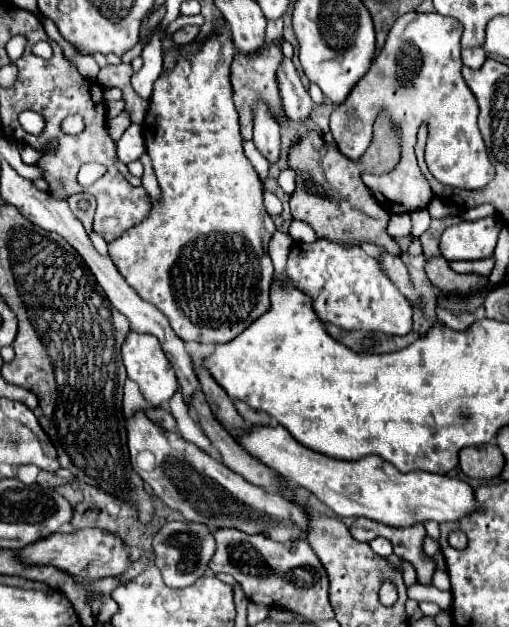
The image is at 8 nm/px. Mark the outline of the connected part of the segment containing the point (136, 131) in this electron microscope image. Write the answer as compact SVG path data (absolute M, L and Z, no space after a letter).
M133 123L123 137L117 141L117 157L121 163L131 163L137 161L145 153L145 143L143 143L143 127Z

